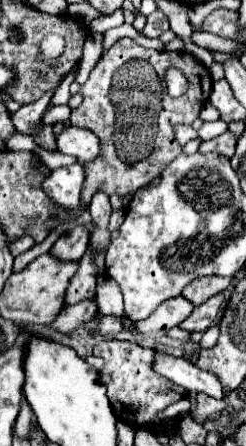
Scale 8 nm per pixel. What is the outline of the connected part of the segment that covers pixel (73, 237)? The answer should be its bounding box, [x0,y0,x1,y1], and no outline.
[49,225,89,261]

